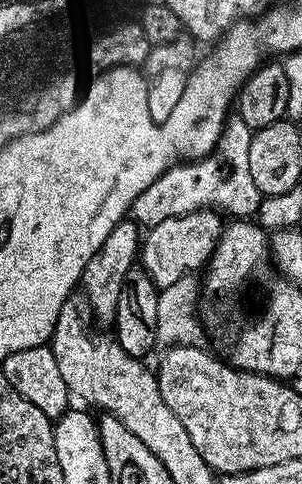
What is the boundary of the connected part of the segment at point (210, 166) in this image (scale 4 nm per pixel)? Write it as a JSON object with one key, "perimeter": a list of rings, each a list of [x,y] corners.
{"perimeter":[[[237,115],[229,117],[221,139],[210,155],[200,160],[177,163],[148,185],[136,197],[130,213],[133,220],[143,228],[155,227],[169,217],[184,213],[215,209],[229,216],[246,219],[257,214],[262,196],[253,184],[249,170],[249,146],[253,131]]]}

